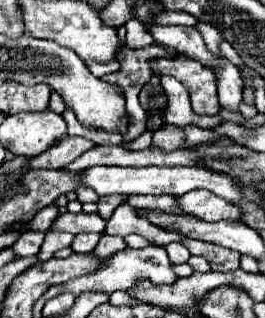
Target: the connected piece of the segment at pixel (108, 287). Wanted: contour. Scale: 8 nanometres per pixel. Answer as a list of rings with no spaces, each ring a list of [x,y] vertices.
[[[149,245],[149,247],[143,247],[143,249],[123,249],[123,251],[117,251],[107,265],[103,265],[97,273],[91,273],[87,277],[79,277],[79,279],[71,279],[69,283],[63,283],[63,285],[53,285],[47,293],[43,293],[43,299],[49,299],[49,297],[55,297],[63,291],[71,291],[75,295],[83,293],[83,291],[105,291],[105,293],[113,293],[113,291],[127,291],[131,289],[139,277],[147,277],[151,283],[155,285],[171,285],[177,281],[177,277],[173,275],[171,271],[171,261],[167,257],[167,251],[165,247],[157,247],[157,245]]]

